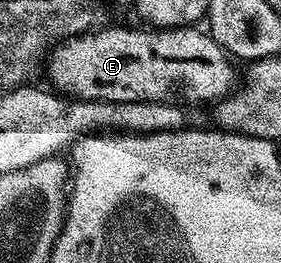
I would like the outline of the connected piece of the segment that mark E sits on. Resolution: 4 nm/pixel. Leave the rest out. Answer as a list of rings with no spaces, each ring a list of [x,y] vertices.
[[[108,26],[105,30],[93,28],[86,34],[63,42],[51,53],[46,70],[52,73],[57,91],[67,92],[77,99],[100,102],[150,101],[179,104],[215,104],[233,93],[236,70],[233,59],[200,28],[143,28],[131,30],[128,26]]]

